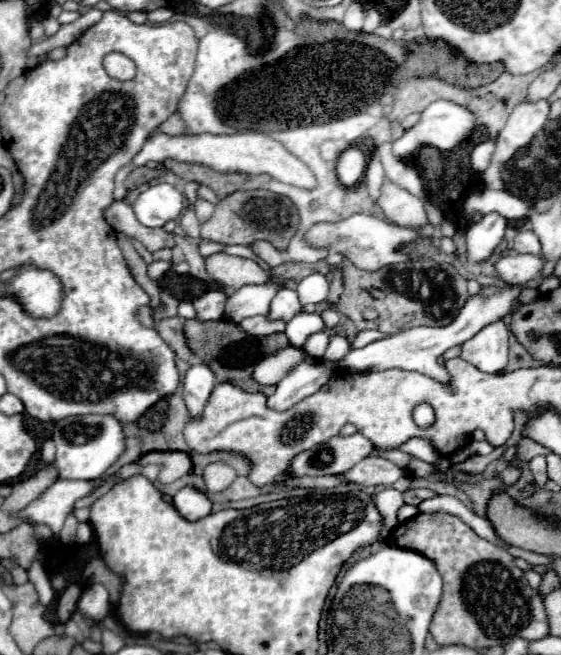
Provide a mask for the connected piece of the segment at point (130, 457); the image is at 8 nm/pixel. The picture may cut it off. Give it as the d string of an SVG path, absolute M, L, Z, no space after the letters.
M127 439L127 449L123 451L123 455L107 469L107 473L101 477L101 479L97 479L97 483L101 483L107 475L113 475L113 473L117 473L123 465L127 465L127 463L133 463L133 461L137 461L137 457L141 455L141 451L139 451L139 441L137 439Z

